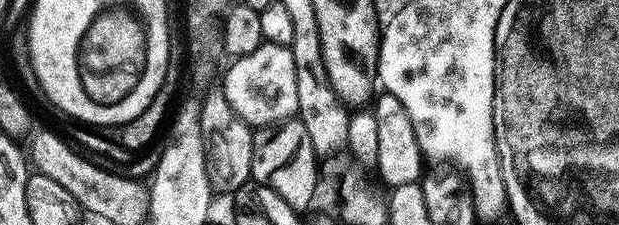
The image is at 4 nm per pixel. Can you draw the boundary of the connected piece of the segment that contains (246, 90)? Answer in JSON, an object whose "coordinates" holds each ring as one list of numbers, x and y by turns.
{"coordinates":[[266,41,260,43,253,53,238,56,223,79,222,98,241,118,258,129,278,125,298,112,297,73,293,65,290,46,282,47]]}

